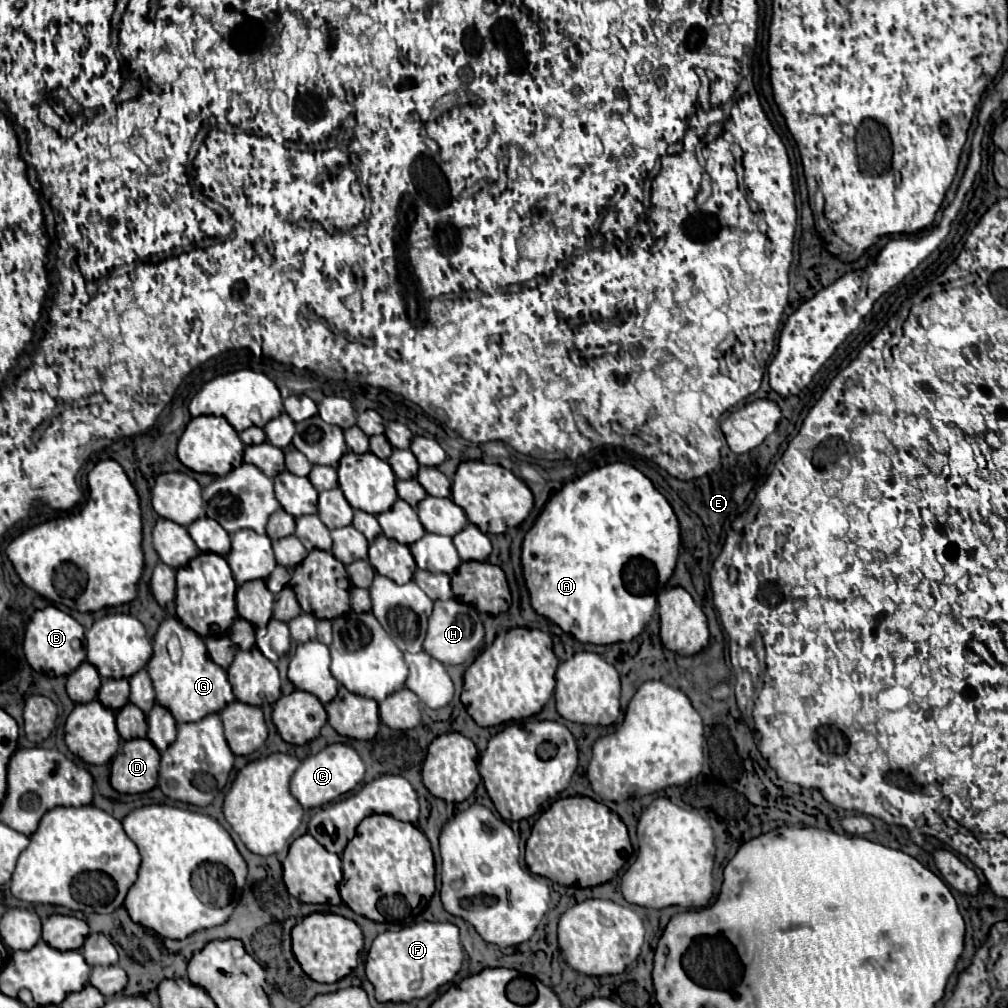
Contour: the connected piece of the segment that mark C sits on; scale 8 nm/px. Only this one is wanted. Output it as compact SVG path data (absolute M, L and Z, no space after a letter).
M335 743L327 745L323 751L307 757L301 761L299 769L291 777L291 795L305 807L305 809L315 809L321 807L339 795L345 795L347 791L355 789L365 775L365 765L357 751L345 743Z

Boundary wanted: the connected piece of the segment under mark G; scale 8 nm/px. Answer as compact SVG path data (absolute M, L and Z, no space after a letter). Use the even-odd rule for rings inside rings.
M167 617L159 625L155 639L153 639L153 657L147 663L147 673L153 679L157 703L167 707L177 723L199 721L209 713L223 711L227 703L235 701L235 695L227 681L227 673L219 665L211 663L203 639L195 635L193 631L187 631L187 627L183 627L183 623L179 623L177 617ZM171 635L177 635L181 641L183 657L179 663L171 663L167 649L165 649Z

